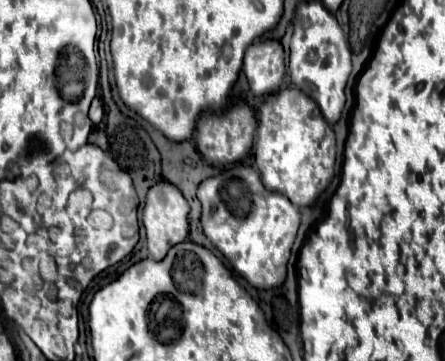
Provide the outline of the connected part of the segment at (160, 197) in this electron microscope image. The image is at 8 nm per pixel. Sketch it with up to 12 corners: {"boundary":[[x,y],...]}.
{"boundary":[[170,182],[144,208],[152,258],[188,240],[188,202]]}

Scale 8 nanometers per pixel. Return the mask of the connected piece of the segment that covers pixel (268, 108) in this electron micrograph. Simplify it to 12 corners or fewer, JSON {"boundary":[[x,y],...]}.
{"boundary":[[296,88],[260,106],[264,186],[310,208],[334,176],[334,132]]}

